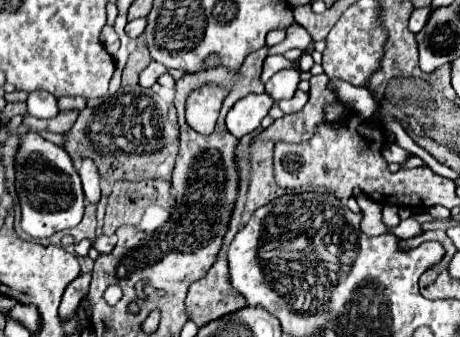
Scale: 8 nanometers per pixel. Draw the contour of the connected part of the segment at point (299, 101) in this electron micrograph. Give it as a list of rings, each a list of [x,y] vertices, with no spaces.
[[[297,91],[291,99],[287,99],[287,101],[279,101],[277,105],[283,109],[283,113],[295,113],[295,111],[301,111],[303,107],[305,107],[305,103],[307,103],[307,93],[303,93],[303,91]]]

